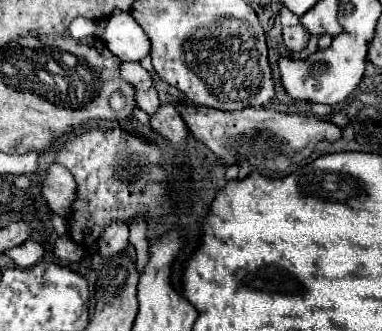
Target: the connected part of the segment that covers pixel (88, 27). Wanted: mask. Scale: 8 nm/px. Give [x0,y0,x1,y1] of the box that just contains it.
[69,17,97,39]

